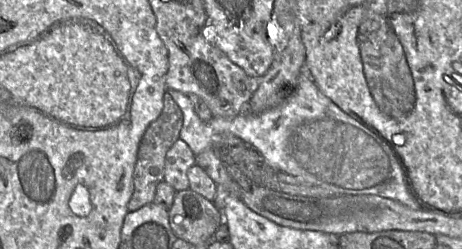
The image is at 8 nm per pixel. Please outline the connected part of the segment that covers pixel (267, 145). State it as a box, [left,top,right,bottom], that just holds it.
[167,66,419,209]

